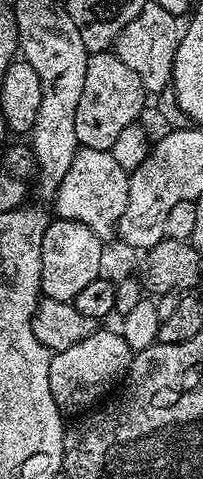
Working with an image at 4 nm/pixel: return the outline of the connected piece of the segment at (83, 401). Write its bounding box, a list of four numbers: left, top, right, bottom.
[49,330,133,414]

